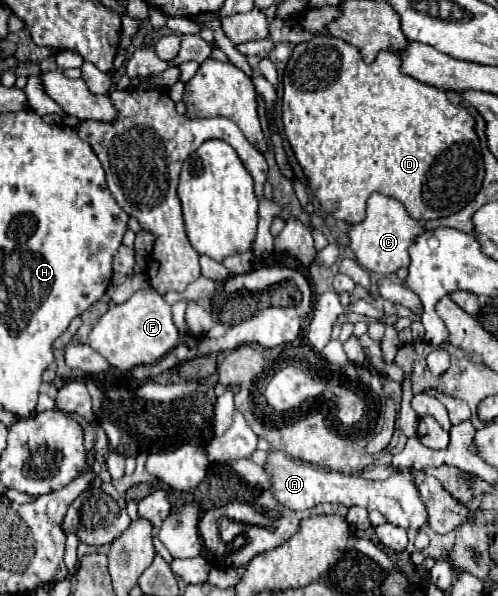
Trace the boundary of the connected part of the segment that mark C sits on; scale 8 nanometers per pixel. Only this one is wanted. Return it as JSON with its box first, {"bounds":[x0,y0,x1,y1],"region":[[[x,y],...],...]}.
{"bounds":[349,194,423,274],"region":[[[371,194],[367,202],[365,220],[349,228],[351,250],[355,252],[359,264],[379,274],[391,274],[403,266],[409,266],[409,246],[421,234],[423,234],[423,226],[419,224],[419,220],[411,218],[401,202],[383,194]]]}

